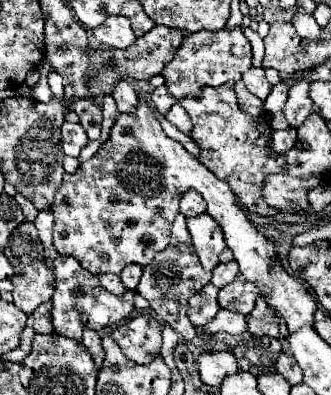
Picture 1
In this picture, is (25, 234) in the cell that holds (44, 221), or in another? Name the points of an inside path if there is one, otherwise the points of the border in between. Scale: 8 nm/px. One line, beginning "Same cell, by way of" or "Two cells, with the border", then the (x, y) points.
Two cells, with the border (32, 221), (35, 225), (35, 228), (38, 230), (38, 239), (42, 241), (42, 245), (44, 246), (48, 267), (54, 272)

